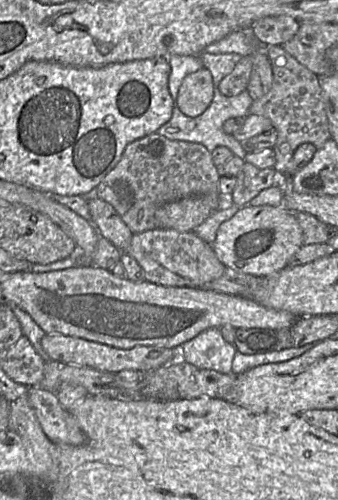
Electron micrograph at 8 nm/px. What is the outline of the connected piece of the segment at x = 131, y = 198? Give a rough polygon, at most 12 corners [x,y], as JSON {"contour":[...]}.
{"contour":[[129,143],[97,198],[133,234],[163,204],[220,194],[200,143]]}

